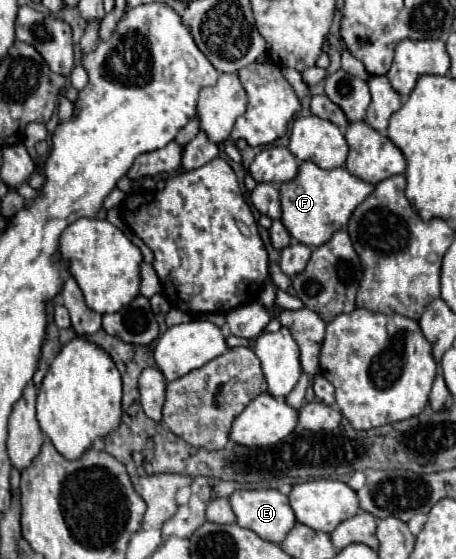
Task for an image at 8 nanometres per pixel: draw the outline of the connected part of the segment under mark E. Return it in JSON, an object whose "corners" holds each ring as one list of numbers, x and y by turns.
{"corners":[[238,489,230,495,230,505,238,517,238,525,254,531,258,537,272,543,280,543,296,523,288,497,276,489]]}

